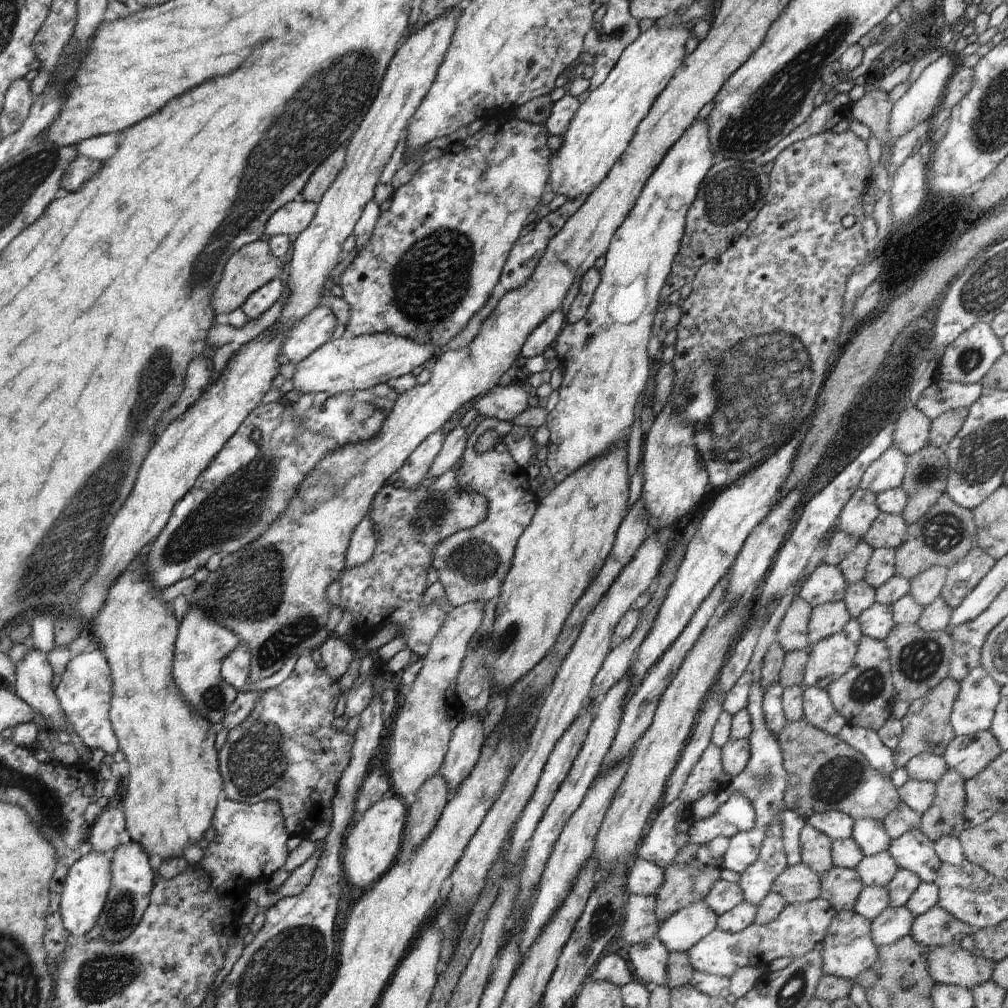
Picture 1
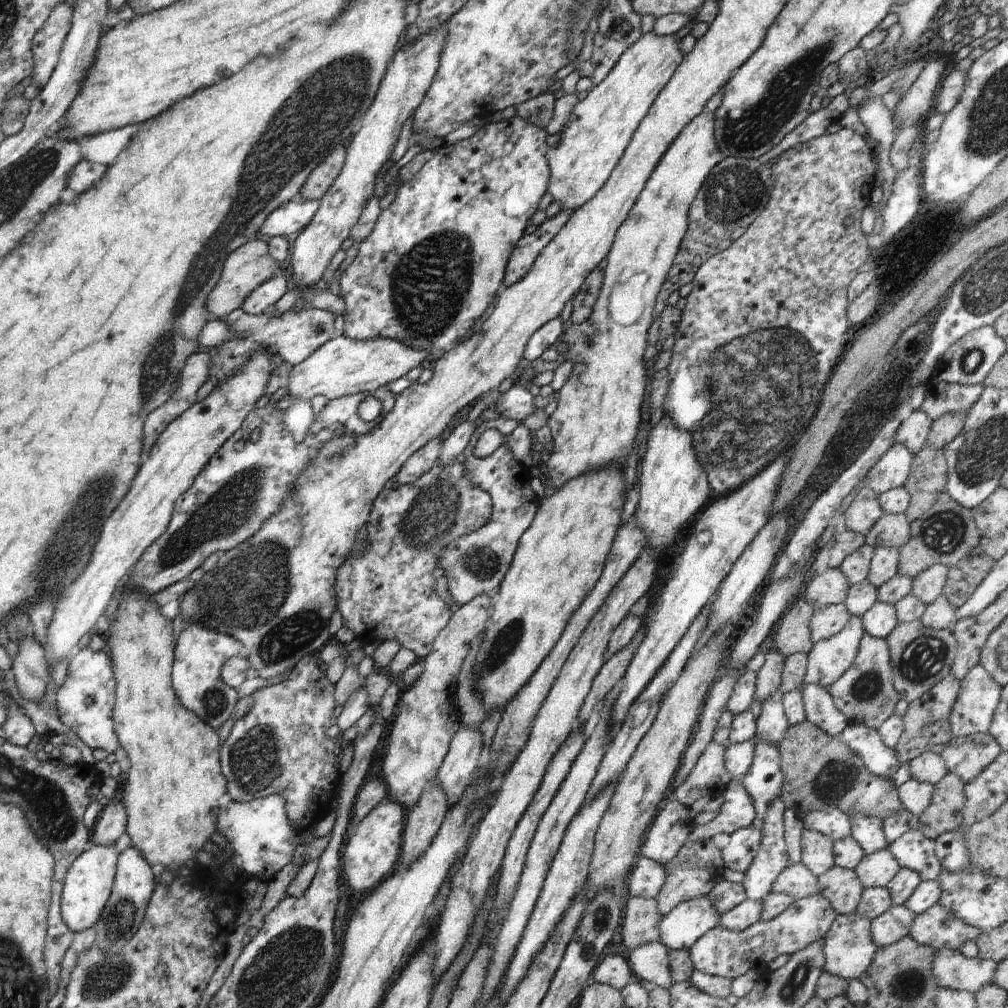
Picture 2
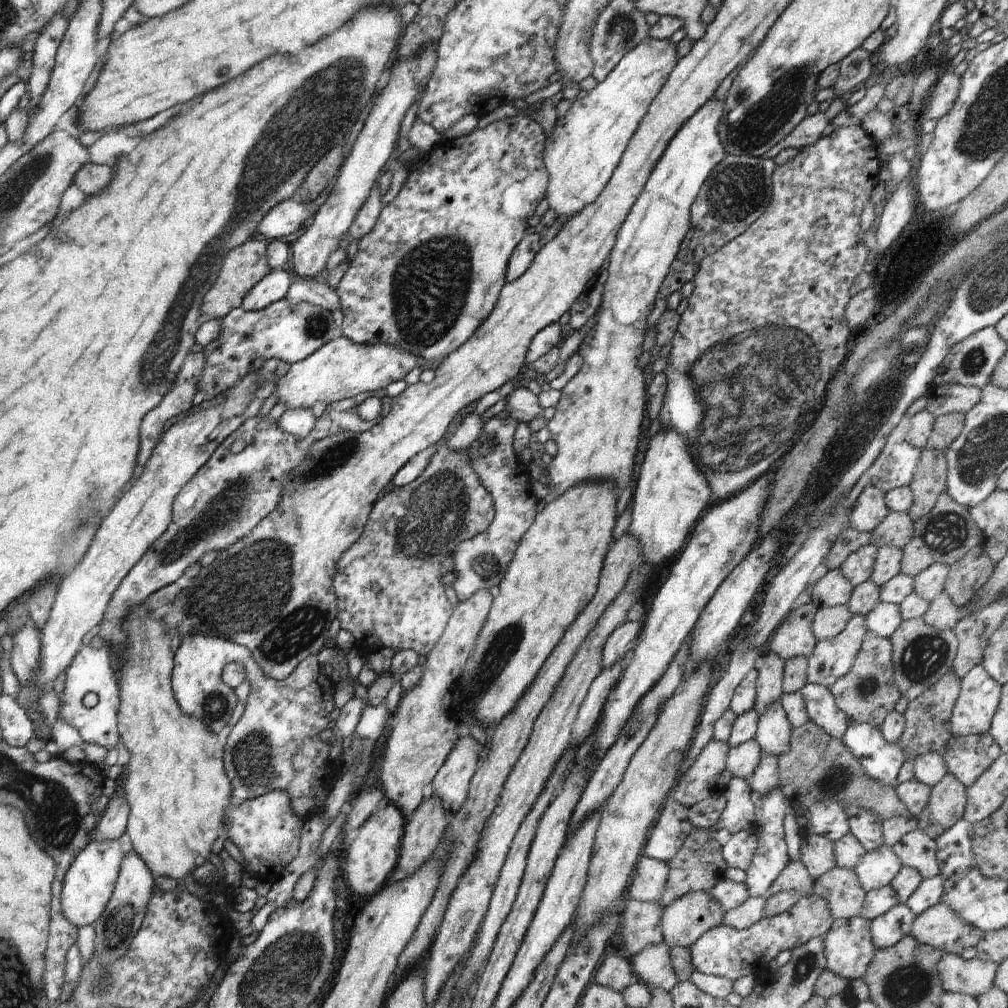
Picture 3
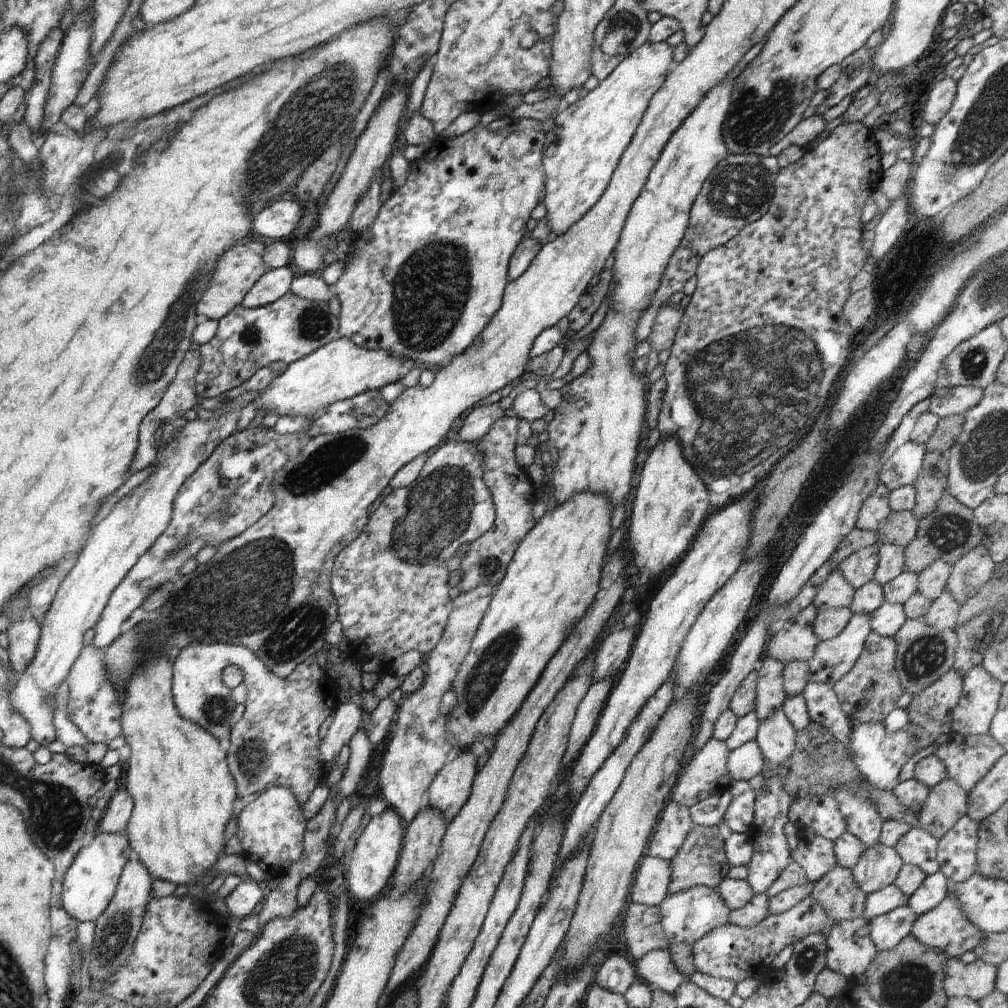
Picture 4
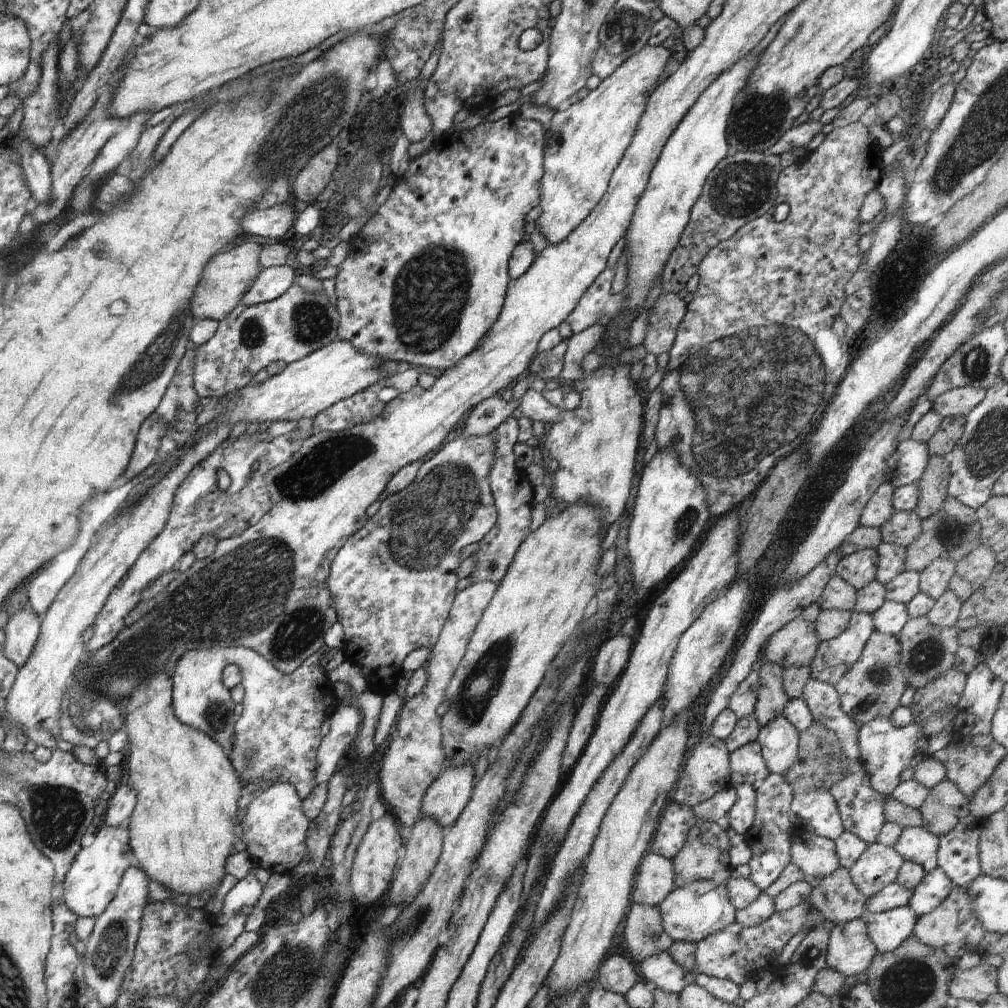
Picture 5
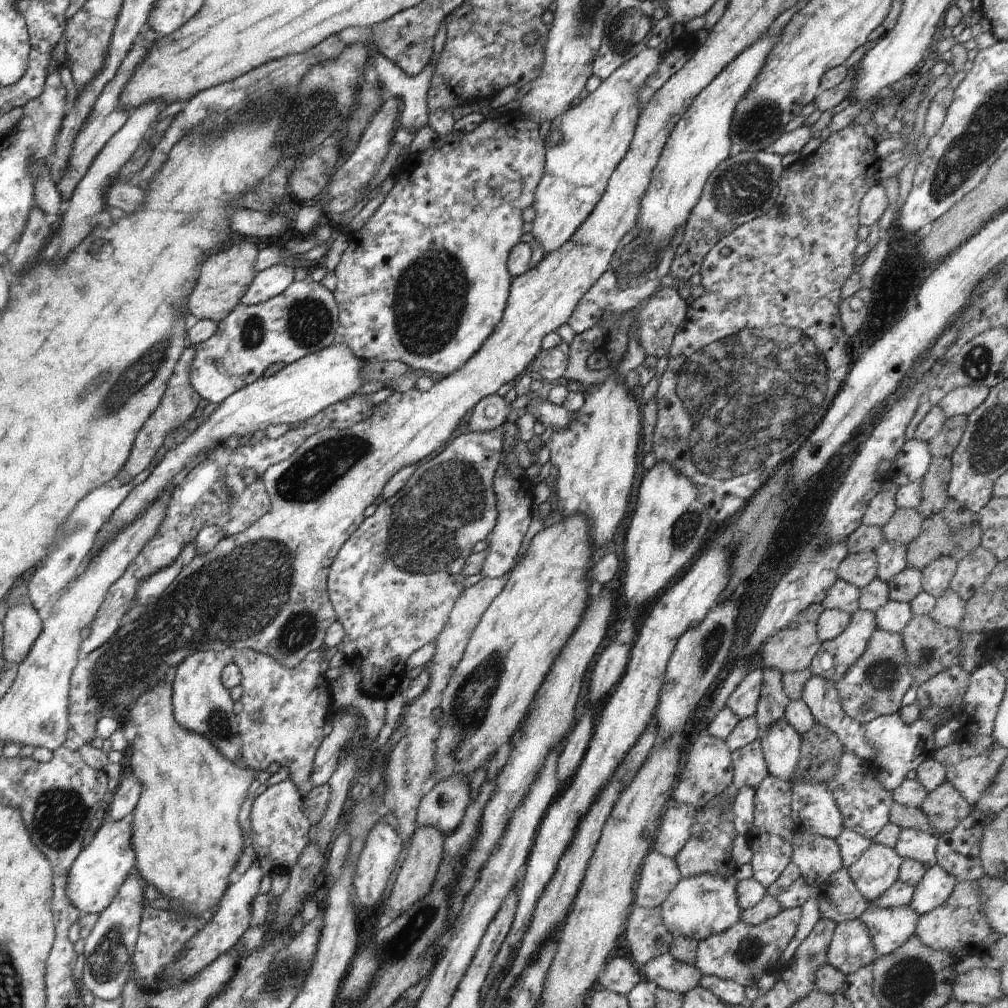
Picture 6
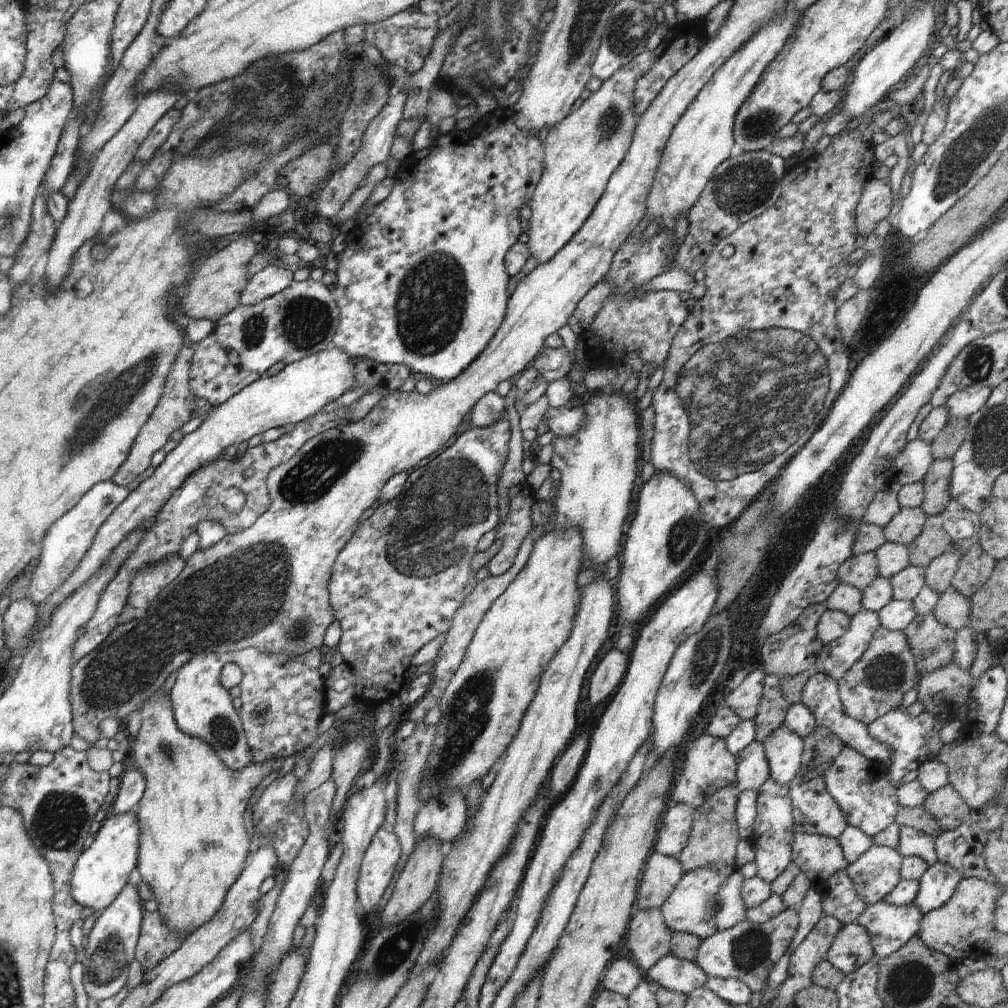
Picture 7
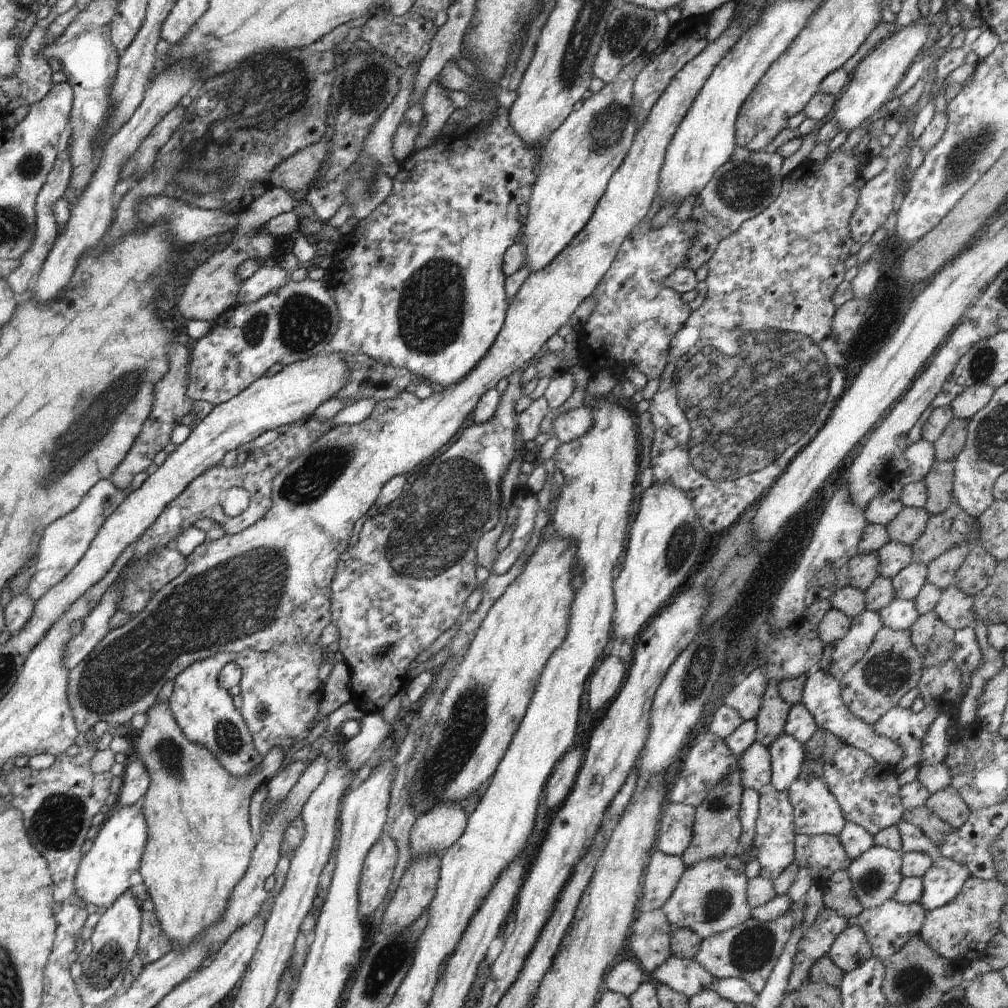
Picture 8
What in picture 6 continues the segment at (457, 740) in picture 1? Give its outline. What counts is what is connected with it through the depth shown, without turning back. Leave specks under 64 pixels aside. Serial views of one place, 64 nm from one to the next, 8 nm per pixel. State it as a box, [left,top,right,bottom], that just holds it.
[416,776,472,837]

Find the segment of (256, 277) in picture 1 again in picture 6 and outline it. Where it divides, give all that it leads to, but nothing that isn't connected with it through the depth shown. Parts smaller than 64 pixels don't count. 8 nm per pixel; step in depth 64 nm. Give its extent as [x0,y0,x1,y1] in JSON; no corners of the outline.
[186,241,258,324]

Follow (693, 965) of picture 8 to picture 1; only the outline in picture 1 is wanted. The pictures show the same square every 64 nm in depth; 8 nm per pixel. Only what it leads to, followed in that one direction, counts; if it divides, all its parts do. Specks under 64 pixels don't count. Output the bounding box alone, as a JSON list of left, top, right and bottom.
[628,936,669,987]

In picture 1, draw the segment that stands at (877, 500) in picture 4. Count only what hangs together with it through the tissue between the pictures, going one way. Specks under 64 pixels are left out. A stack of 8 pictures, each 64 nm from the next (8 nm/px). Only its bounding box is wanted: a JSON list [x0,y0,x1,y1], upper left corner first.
[838,489,881,538]

